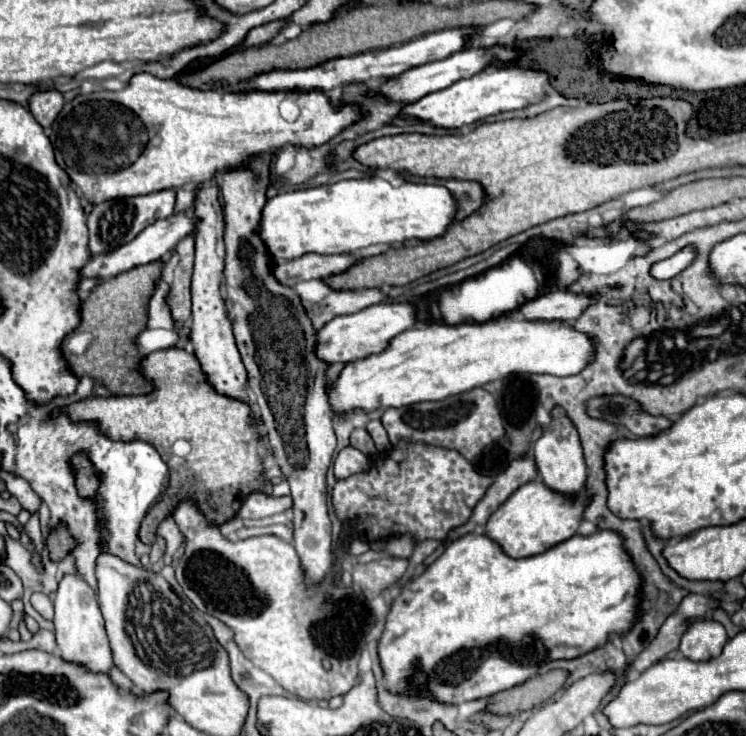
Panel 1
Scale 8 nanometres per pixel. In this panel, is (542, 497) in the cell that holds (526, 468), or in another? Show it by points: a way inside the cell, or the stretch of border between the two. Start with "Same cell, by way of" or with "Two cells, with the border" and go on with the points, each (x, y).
Two cells, with the border (483, 529), (489, 517), (520, 486), (539, 479)

